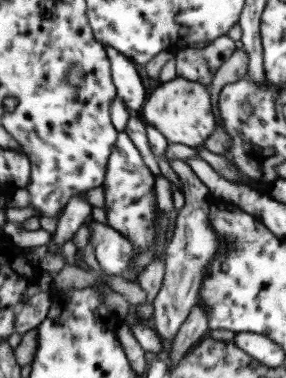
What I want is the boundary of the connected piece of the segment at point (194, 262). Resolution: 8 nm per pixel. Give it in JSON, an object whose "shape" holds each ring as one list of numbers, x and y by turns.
{"shape":[[167,158,167,161,182,183,179,190,183,194,185,204,175,217,171,240,164,254,165,273,159,291,152,301,153,313,149,325,165,344,175,338,181,323,197,302,200,283,203,281,203,269,215,254,218,254,217,234,206,221,211,201,209,190,195,177,184,159]]}

